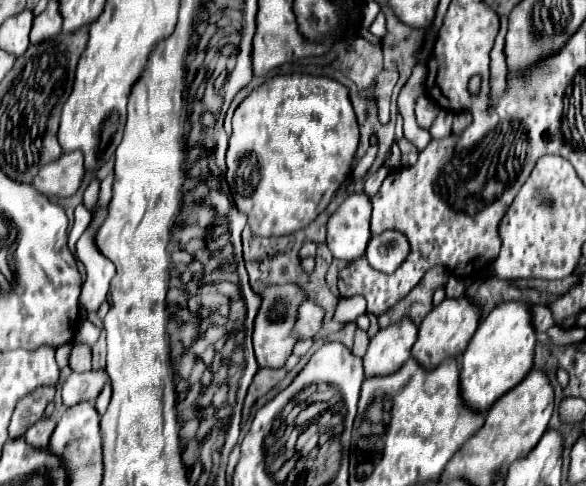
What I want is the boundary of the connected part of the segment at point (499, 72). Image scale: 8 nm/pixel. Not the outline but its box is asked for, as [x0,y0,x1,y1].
[490,16,508,100]

